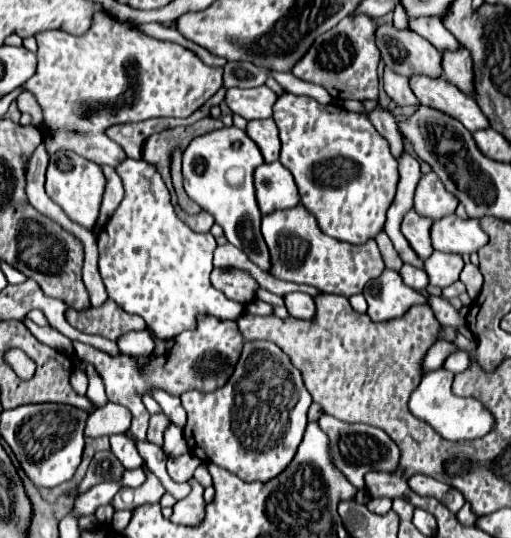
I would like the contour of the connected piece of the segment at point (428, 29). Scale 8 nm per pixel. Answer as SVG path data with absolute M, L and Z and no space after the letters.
M431 17L409 19L409 27L415 33L419 33L423 39L427 39L441 53L461 49L461 43L457 43L457 39L449 33L449 29L443 25L441 19L431 19Z

